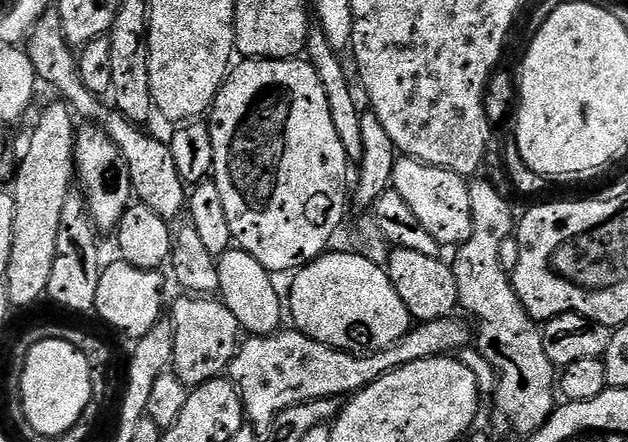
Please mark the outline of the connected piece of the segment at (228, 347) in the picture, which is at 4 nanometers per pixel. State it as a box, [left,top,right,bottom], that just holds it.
[170,295,242,389]

